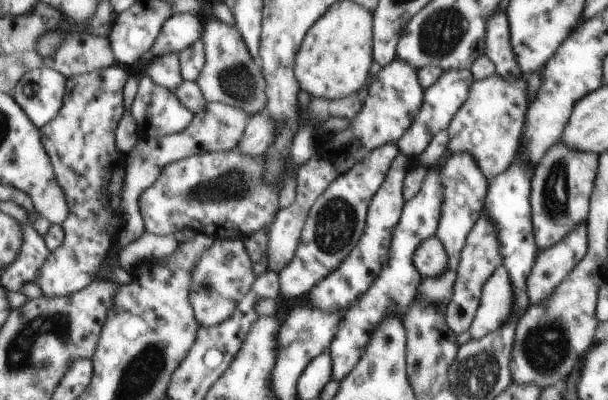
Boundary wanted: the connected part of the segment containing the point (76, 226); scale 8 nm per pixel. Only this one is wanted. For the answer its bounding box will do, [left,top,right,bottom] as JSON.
[36,64,128,297]

